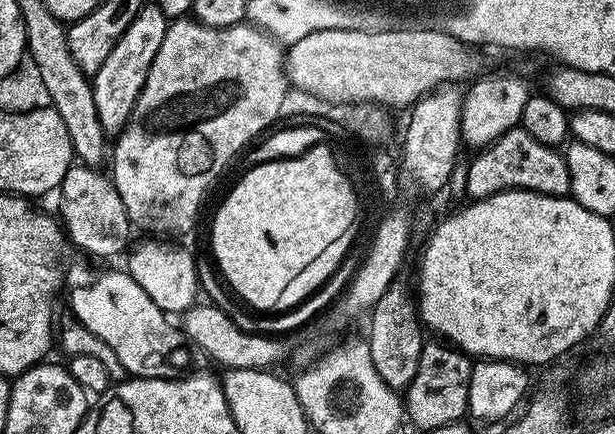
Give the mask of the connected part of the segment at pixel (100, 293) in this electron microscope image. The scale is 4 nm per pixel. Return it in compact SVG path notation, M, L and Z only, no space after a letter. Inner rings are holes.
M108 270L91 283L86 271L76 271L72 276L74 286L70 290L71 315L112 348L127 375L136 378L165 377L165 370L158 365L172 352L187 345L185 331L169 321L169 315L157 306L130 273L120 270Z

